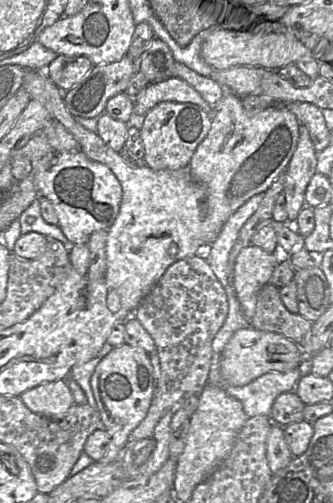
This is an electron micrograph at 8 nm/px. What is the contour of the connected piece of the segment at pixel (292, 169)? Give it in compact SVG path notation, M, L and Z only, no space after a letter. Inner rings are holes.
M300 125L297 147L285 170L283 189L286 198L287 223L292 225L305 205L305 190L316 173L317 154L308 129Z

